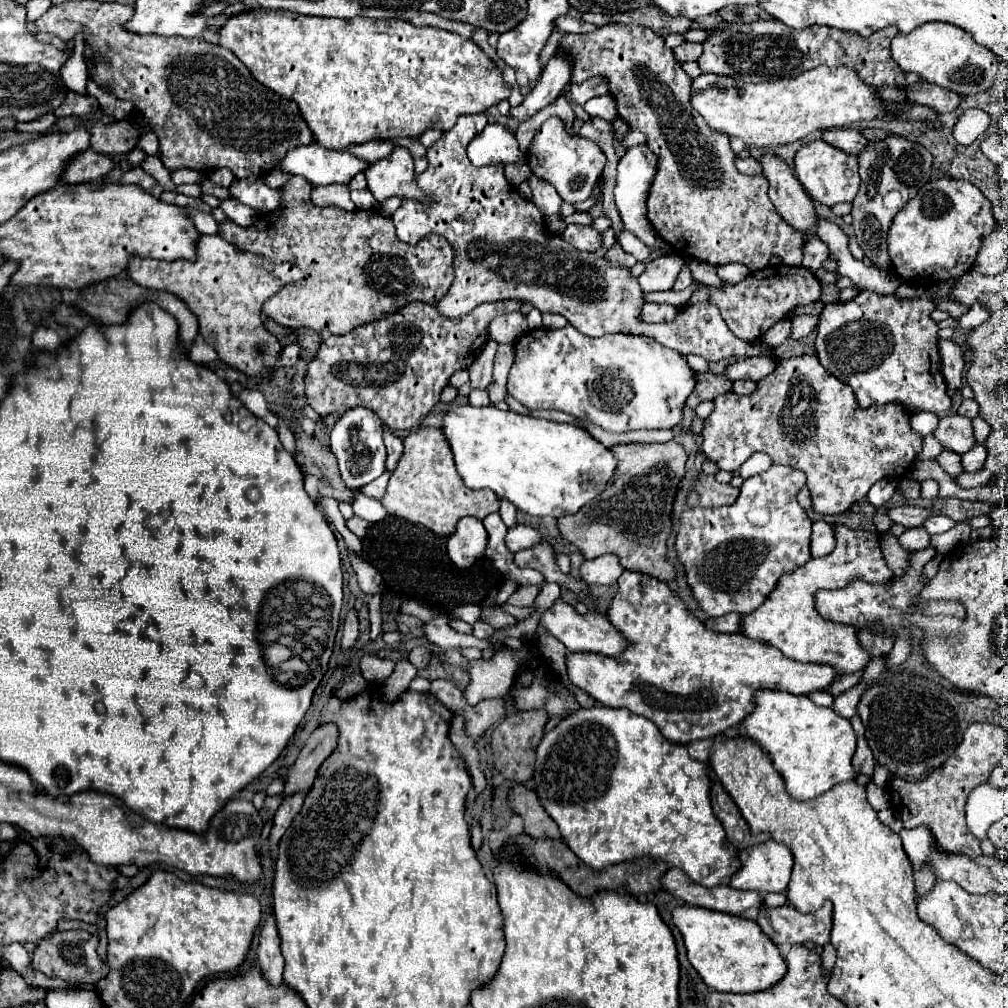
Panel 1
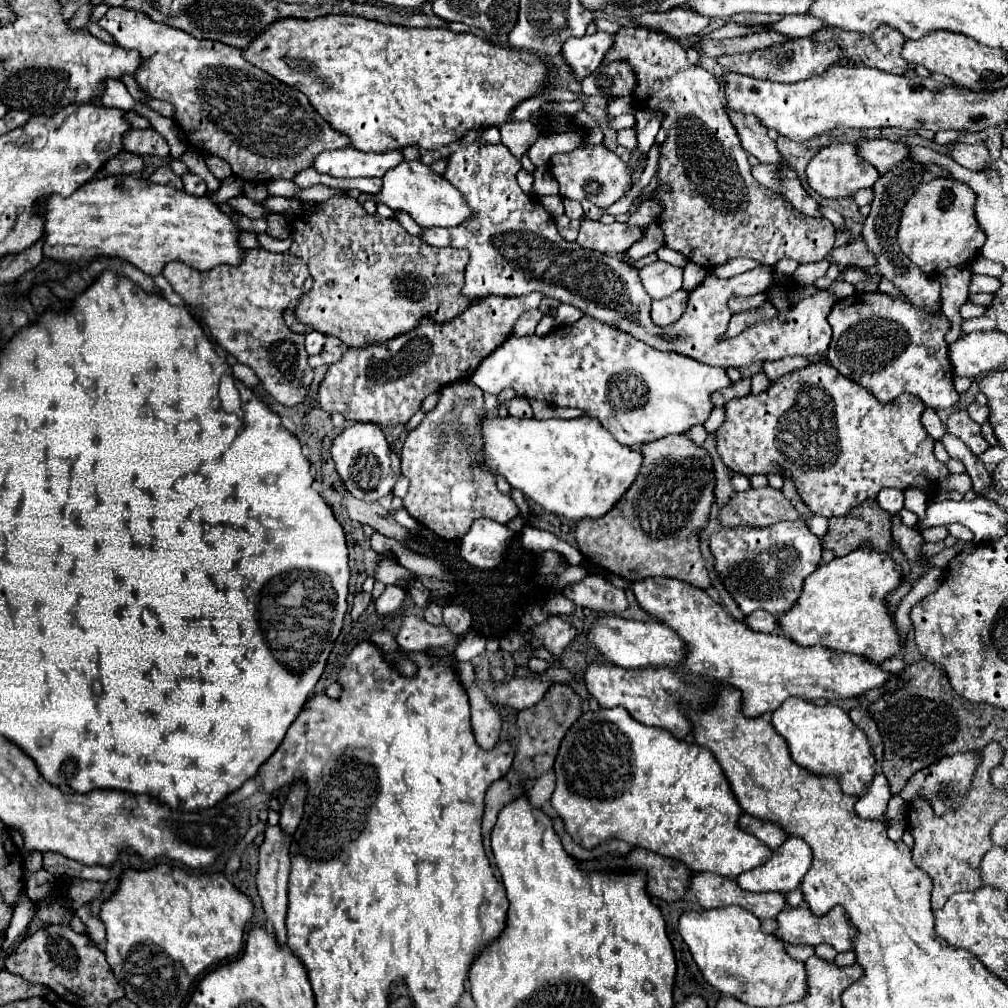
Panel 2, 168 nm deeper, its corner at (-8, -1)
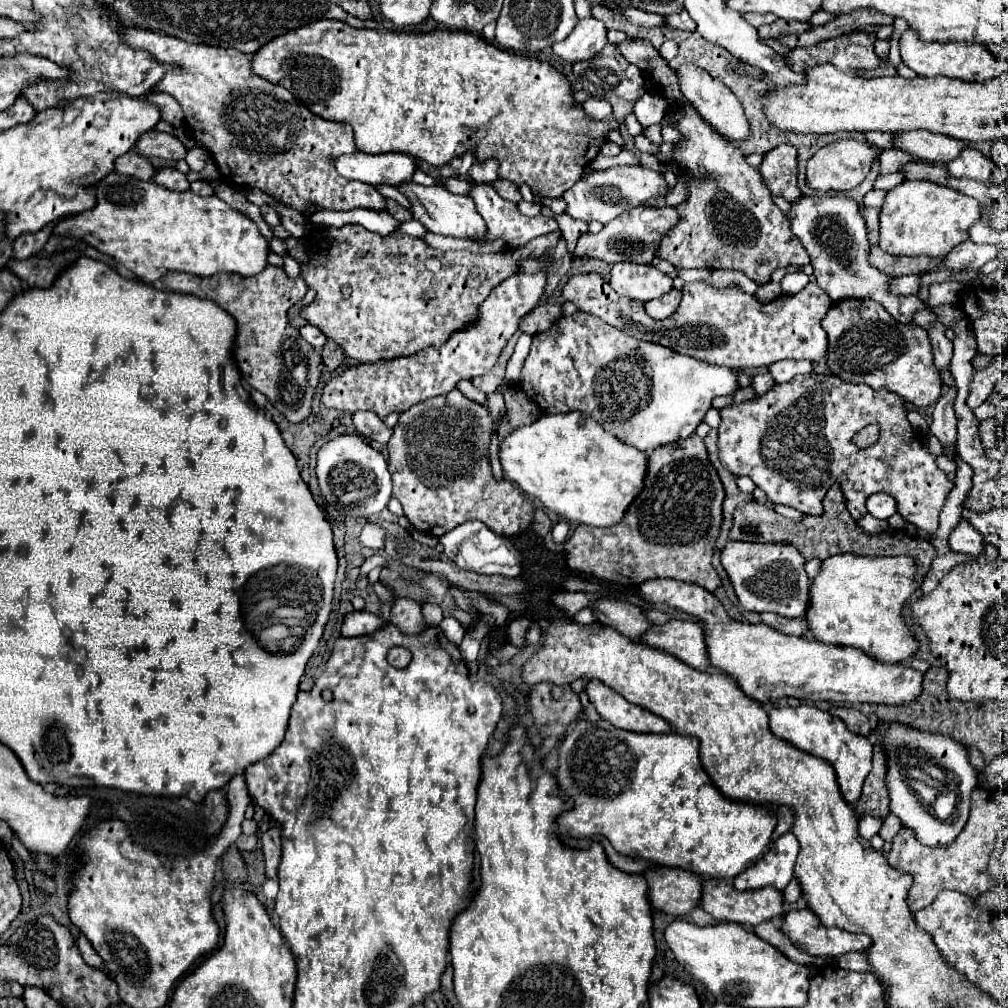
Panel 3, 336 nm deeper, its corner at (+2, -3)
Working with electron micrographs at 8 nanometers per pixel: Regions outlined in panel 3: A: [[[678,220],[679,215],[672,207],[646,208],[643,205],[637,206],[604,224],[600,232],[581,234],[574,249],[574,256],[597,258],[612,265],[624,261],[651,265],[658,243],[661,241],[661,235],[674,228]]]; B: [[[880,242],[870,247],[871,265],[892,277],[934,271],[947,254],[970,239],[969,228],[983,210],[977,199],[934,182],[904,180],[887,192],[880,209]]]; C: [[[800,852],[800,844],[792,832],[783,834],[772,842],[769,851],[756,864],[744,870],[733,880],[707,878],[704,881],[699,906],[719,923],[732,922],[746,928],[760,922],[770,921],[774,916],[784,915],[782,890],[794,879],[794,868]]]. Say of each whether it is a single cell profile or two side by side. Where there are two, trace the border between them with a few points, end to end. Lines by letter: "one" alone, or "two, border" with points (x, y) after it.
A: one
B: two, border (877, 247), (890, 255), (927, 256), (938, 258), (941, 261)
C: two, border (732, 880), (732, 885), (739, 891), (766, 886), (771, 886), (781, 891)

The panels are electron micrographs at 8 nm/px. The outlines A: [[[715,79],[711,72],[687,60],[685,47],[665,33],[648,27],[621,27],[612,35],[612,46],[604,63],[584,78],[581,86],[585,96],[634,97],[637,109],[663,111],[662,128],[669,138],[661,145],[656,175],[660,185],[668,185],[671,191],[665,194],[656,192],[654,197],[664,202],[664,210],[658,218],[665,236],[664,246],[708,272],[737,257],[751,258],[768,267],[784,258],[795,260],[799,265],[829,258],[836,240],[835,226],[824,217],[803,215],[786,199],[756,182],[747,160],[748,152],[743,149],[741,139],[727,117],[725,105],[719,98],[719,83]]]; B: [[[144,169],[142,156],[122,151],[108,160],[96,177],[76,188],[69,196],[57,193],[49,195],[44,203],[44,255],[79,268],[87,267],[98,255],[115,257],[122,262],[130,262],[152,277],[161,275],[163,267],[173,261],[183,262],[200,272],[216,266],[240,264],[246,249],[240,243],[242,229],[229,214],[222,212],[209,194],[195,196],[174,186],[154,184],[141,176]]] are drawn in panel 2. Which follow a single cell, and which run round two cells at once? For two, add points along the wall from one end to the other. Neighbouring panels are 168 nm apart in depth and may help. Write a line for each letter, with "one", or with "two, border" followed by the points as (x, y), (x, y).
A: two, border (604, 63), (613, 60), (628, 63), (634, 71), (636, 80), (634, 96)
B: two, border (99, 174), (122, 173), (140, 176)

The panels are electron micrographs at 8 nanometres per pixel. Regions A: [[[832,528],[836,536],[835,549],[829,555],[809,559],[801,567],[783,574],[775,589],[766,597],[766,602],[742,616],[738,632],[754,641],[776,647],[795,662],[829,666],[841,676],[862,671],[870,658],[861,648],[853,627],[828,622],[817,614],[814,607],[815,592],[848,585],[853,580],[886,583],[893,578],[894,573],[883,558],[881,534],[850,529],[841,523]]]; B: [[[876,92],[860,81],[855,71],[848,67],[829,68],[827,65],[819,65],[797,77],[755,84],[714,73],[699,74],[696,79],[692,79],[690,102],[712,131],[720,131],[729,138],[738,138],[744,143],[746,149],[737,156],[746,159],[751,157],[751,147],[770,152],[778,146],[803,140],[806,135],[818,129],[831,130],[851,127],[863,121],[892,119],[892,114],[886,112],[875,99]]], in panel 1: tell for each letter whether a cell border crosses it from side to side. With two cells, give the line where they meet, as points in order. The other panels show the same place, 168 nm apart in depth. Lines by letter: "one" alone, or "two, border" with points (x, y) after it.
A: one
B: one

